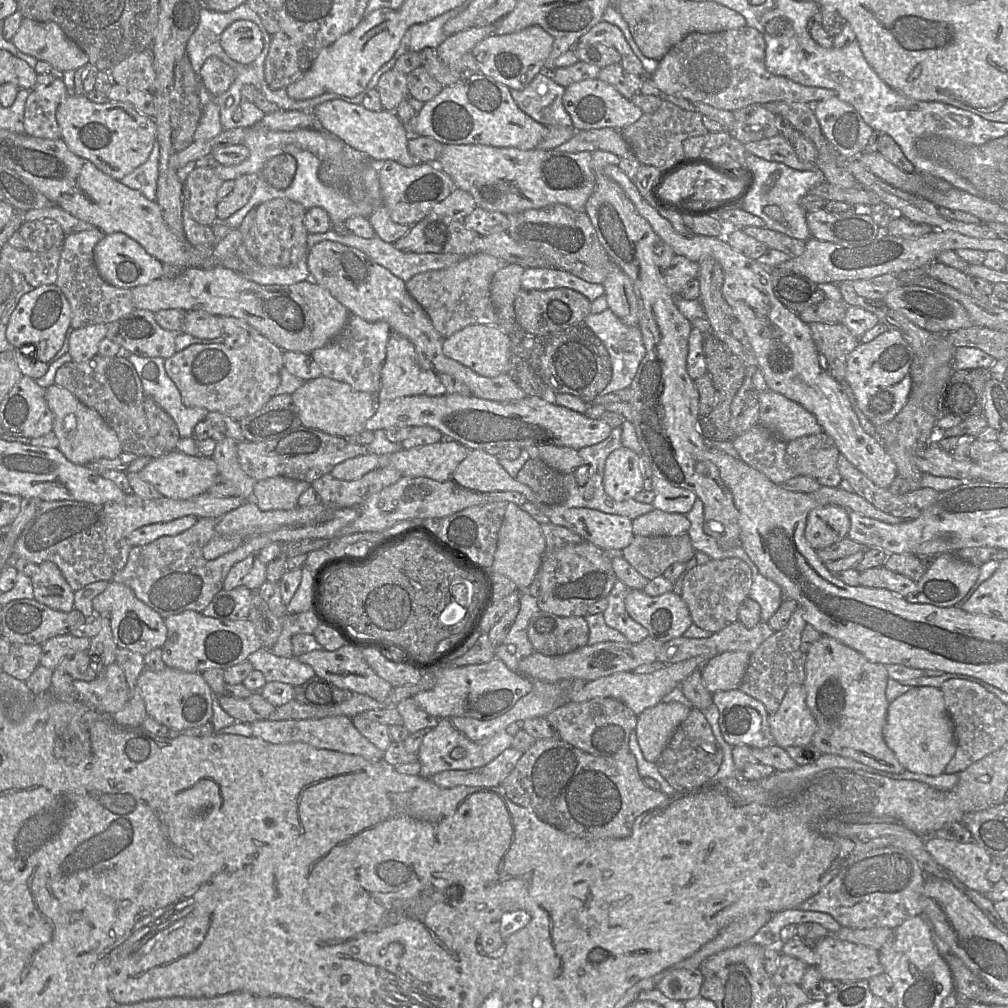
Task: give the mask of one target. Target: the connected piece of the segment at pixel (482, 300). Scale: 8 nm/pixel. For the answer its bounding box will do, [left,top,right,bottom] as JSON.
[405,252,508,338]

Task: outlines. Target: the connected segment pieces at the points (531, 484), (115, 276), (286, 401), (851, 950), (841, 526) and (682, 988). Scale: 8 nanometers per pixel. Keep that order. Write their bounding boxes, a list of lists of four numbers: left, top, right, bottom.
[[515,458,568,505],[94,232,163,288],[239,394,302,442],[814,935,884,982],[804,505,849,551],[656,969,703,1002]]

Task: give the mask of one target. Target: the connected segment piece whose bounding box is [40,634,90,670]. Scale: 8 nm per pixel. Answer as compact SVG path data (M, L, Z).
M65 634L53 637L42 644L40 664L54 670L61 660L75 652L87 651L90 639Z

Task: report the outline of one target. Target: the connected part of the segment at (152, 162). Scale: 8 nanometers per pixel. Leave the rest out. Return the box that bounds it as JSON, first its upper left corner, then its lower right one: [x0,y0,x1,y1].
[120,141,160,201]

